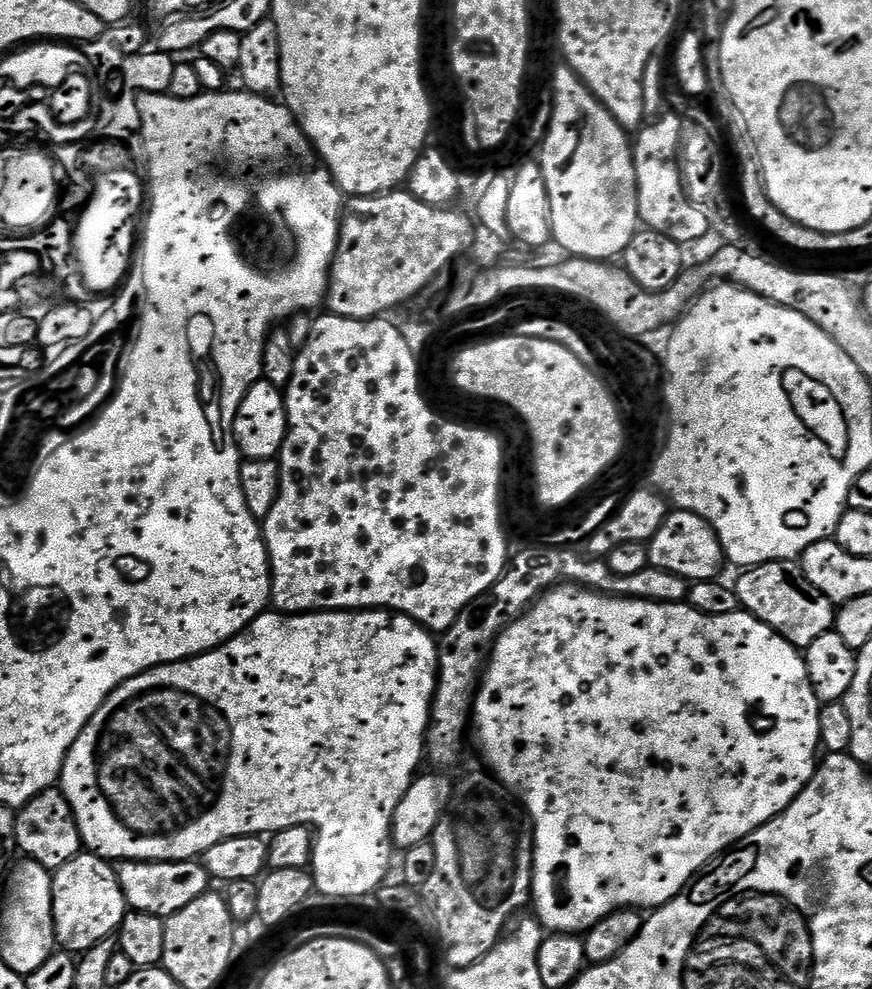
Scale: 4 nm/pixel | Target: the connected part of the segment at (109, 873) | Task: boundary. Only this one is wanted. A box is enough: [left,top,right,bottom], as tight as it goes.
[52,854,126,954]

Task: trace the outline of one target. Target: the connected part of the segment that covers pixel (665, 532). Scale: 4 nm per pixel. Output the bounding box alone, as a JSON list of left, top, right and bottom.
[648,510,726,580]

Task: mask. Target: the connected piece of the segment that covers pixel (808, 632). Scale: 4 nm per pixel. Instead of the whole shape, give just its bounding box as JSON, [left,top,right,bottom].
[734,560,837,648]

